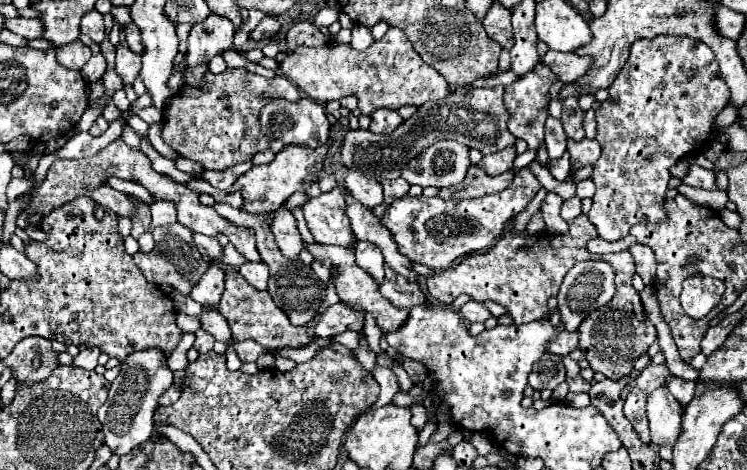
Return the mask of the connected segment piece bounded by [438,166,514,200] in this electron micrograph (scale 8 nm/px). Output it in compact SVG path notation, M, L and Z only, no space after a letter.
M470 166L466 178L450 188L440 188L438 196L440 198L478 198L484 194L492 194L492 192L500 192L504 188L508 188L508 184L512 184L512 176L514 172L508 170L500 176L488 176L482 168L478 166Z

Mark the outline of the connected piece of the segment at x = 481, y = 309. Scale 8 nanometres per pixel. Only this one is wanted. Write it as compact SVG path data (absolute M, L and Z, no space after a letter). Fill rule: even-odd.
M470 300L468 304L464 304L464 306L460 308L460 316L462 316L466 322L486 322L492 314L488 312L488 308L486 308L482 302Z

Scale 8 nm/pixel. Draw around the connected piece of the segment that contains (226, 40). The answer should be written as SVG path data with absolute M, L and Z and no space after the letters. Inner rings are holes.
M210 14L204 22L194 24L188 38L186 66L182 70L182 88L192 86L200 88L204 84L204 74L208 72L208 62L212 56L222 54L226 48L232 48L236 28L222 16Z

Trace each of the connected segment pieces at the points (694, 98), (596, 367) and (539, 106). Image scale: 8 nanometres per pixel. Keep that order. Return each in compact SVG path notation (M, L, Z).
M656 36L652 40L636 40L636 44L632 44L630 56L608 88L608 94L608 100L604 100L596 110L596 140L602 146L602 156L594 164L590 176L590 180L596 184L596 194L592 198L594 204L588 218L596 226L600 238L620 240L634 224L656 224L668 218L664 212L664 202L668 182L672 178L670 166L682 160L686 154L700 152L714 138L716 116L728 104L730 92L720 78L714 52L708 46L684 36Z
M628 250L616 252L616 254L604 254L602 260L610 262L616 272L616 294L614 298L604 306L590 312L588 318L580 324L580 350L586 352L586 360L590 362L590 368L594 372L602 372L606 378L616 380L622 376L628 376L634 370L634 362L646 354L648 346L654 344L656 328L646 318L642 310L642 302L638 292L632 286L634 276L634 260Z
M540 64L520 76L516 82L512 82L510 86L506 86L506 94L504 94L504 102L506 108L510 112L510 122L508 128L516 138L526 140L528 150L538 150L544 144L544 122L548 118L548 104L550 104L550 86L558 80L558 76L552 74L552 70L546 64Z

